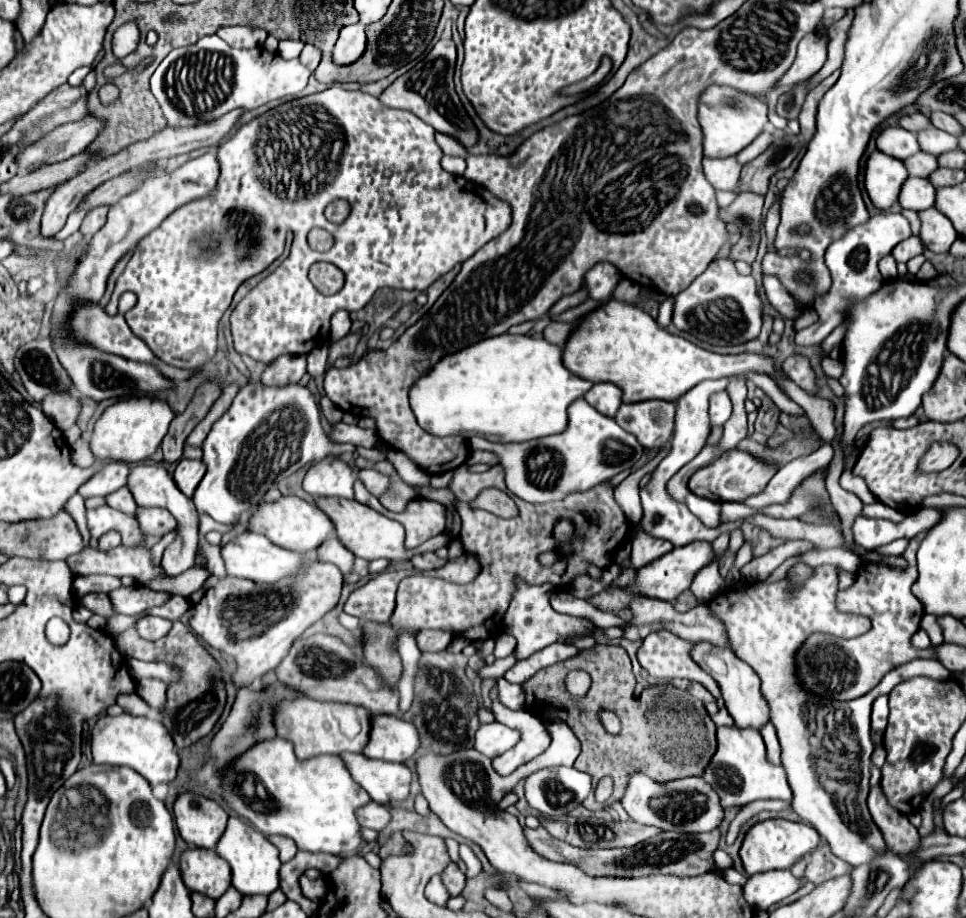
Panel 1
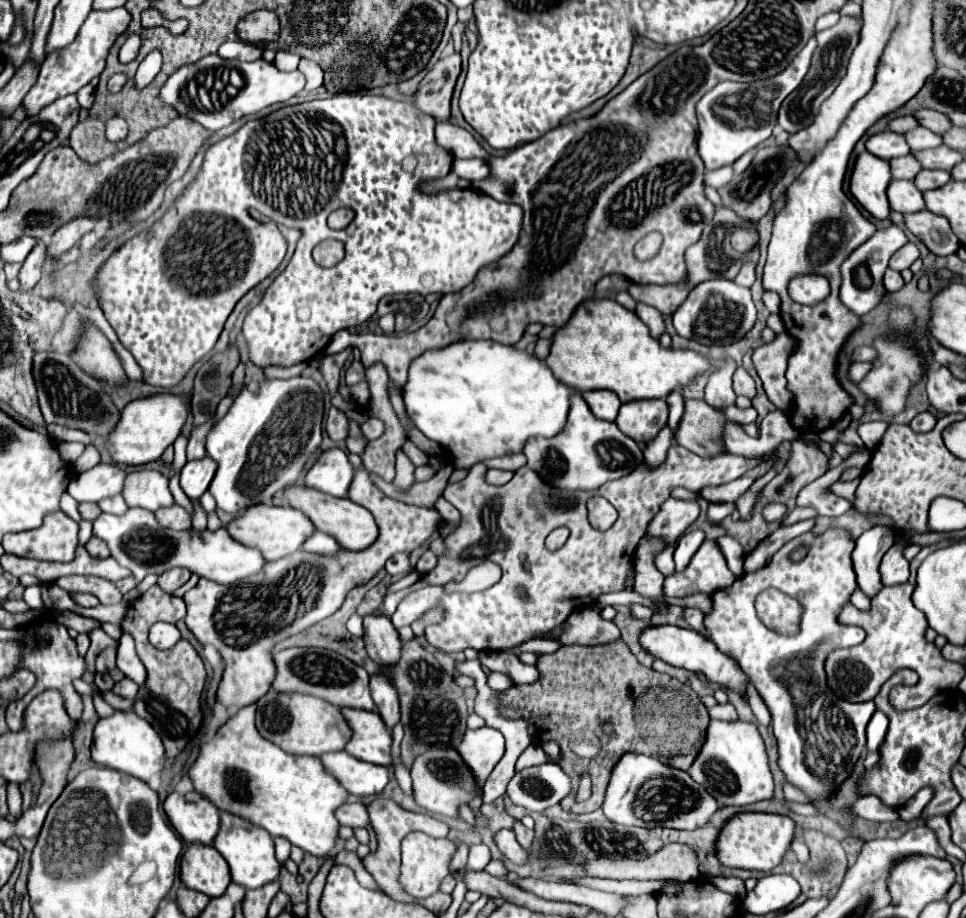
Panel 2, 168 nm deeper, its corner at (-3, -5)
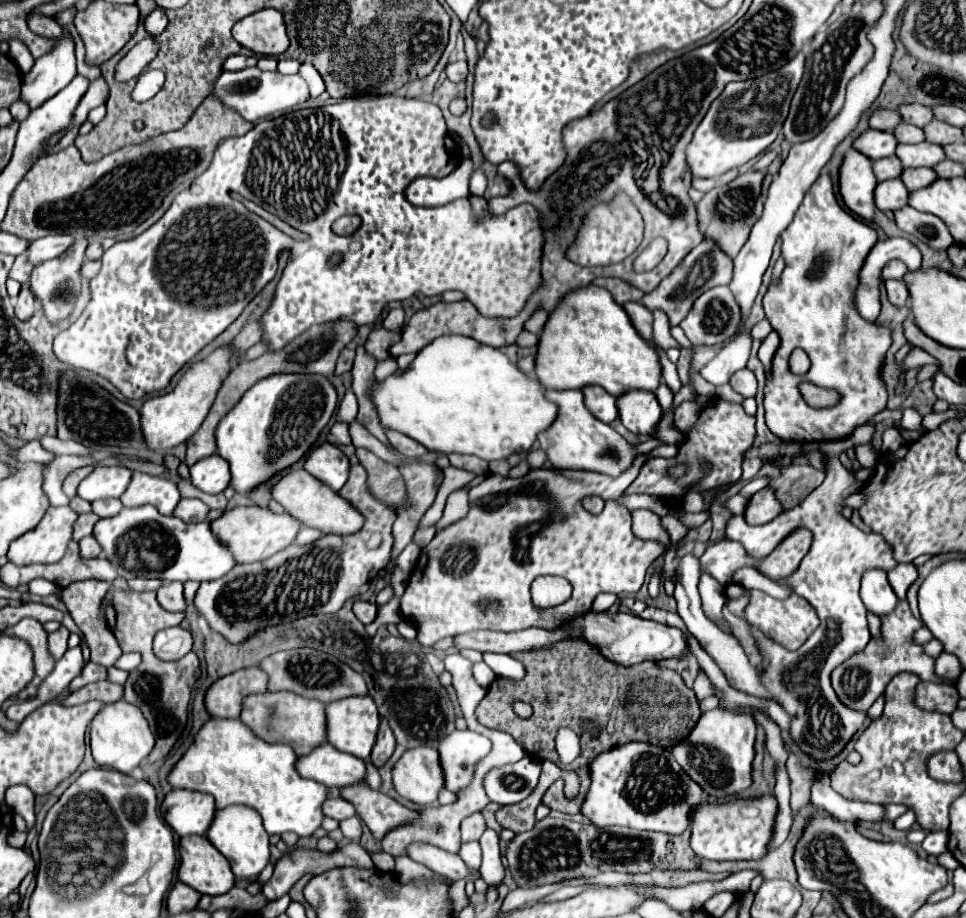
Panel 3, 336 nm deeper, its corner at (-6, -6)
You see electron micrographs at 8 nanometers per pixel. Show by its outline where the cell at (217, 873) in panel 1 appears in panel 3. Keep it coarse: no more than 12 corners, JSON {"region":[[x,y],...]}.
{"region":[[206,836],[180,840],[178,880],[200,894],[234,888]]}

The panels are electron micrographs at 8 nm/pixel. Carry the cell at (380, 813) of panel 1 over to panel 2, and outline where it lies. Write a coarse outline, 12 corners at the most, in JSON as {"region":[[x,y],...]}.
{"region":[[343,803],[335,811],[347,827],[369,827],[363,803]]}

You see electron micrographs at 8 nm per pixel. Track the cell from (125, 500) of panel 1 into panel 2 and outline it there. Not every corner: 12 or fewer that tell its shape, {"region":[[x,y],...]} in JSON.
{"region":[[121,495],[99,501],[103,513],[123,515],[129,509]]}

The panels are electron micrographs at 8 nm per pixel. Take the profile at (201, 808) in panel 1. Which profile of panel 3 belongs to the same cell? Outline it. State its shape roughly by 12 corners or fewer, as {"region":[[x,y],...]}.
{"region":[[172,790],[160,814],[178,836],[204,836],[216,806],[208,794]]}

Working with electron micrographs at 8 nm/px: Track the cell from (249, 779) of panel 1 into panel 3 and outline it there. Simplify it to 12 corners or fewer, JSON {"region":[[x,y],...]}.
{"region":[[212,718],[174,788],[258,810],[268,834],[308,838],[328,788],[290,746]]}

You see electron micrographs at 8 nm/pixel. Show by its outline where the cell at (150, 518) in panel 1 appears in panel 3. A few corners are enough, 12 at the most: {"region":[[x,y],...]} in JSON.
{"region":[[182,498],[174,510],[184,522],[206,520],[208,506]]}

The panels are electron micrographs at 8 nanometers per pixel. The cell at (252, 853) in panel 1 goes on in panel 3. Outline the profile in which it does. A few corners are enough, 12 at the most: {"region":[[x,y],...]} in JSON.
{"region":[[252,808],[216,812],[208,840],[236,878],[270,864],[270,842]]}

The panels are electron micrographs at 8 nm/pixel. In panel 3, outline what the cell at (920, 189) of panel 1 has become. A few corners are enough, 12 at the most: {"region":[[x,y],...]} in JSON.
{"region":[[902,180],[878,182],[876,206],[884,212],[908,206]]}

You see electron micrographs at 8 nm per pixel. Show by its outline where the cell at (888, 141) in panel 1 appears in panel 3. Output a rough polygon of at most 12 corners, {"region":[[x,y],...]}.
{"region":[[866,130],[854,148],[870,160],[896,154],[892,132]]}

